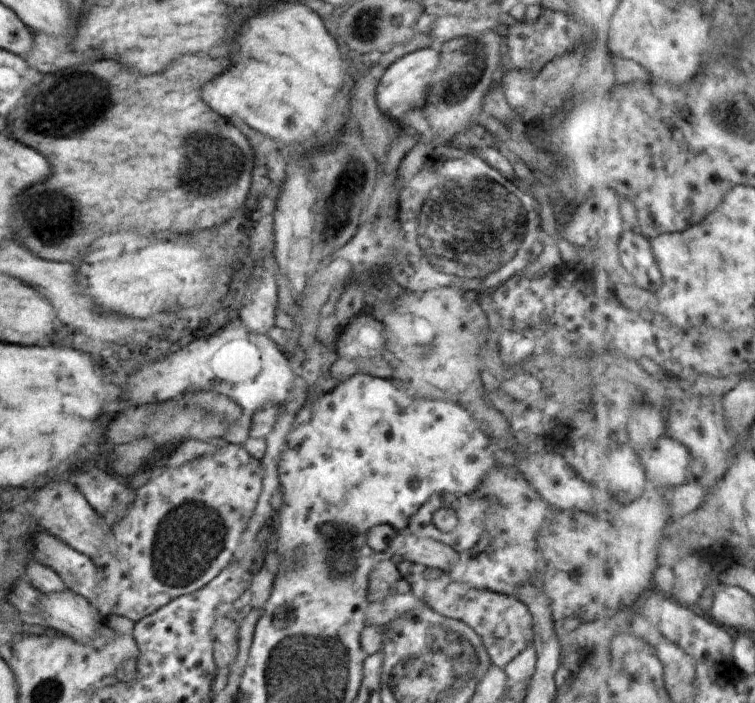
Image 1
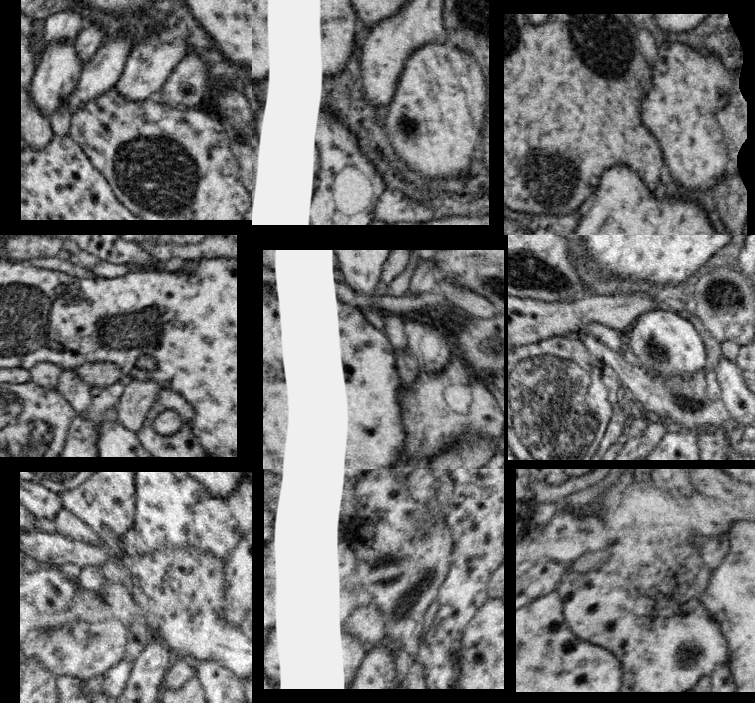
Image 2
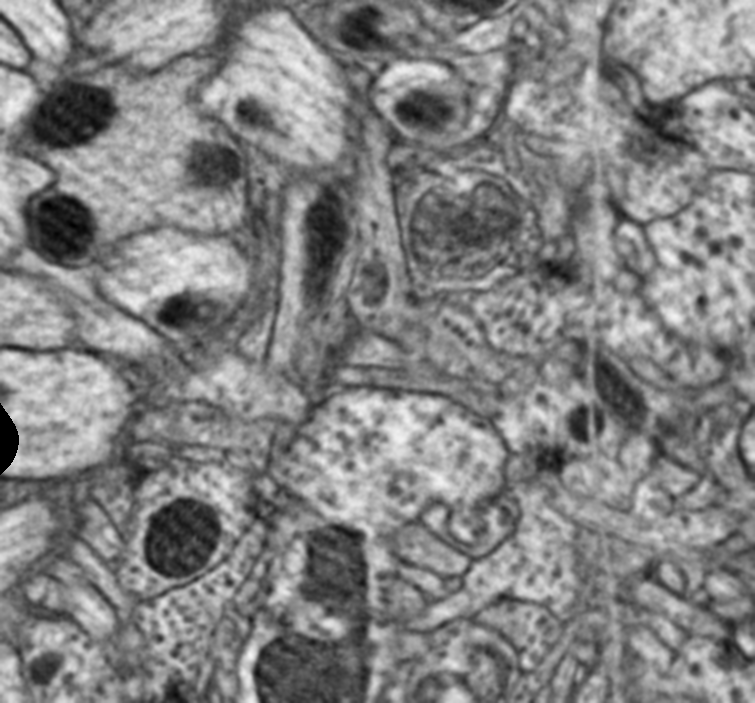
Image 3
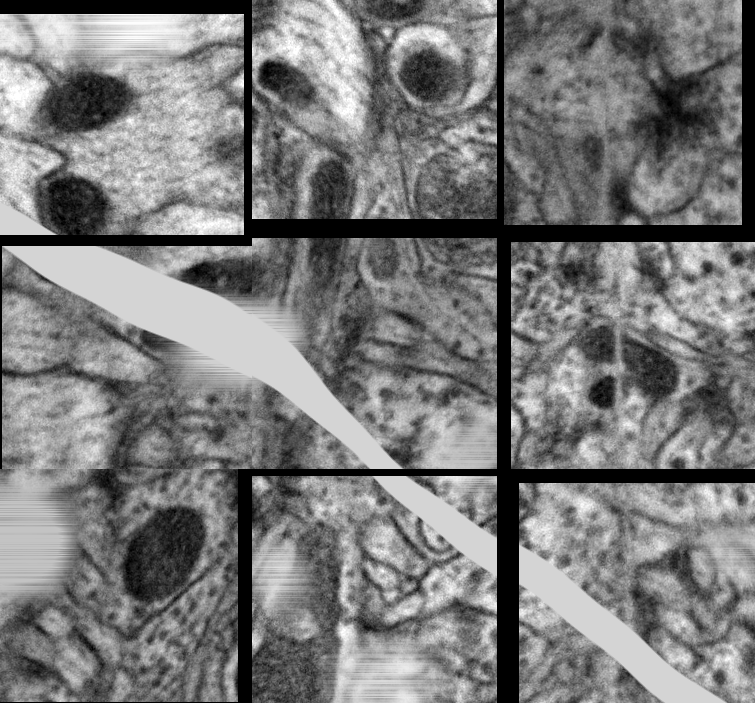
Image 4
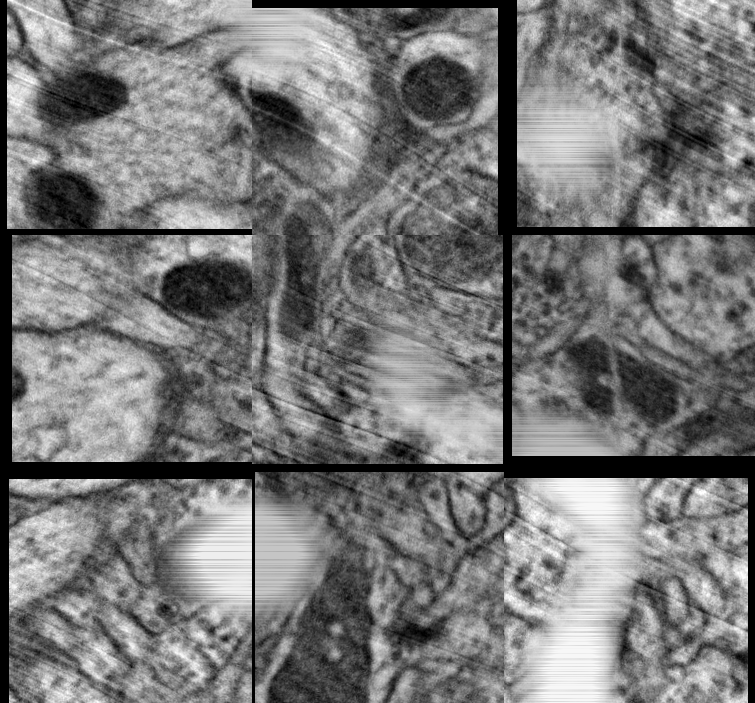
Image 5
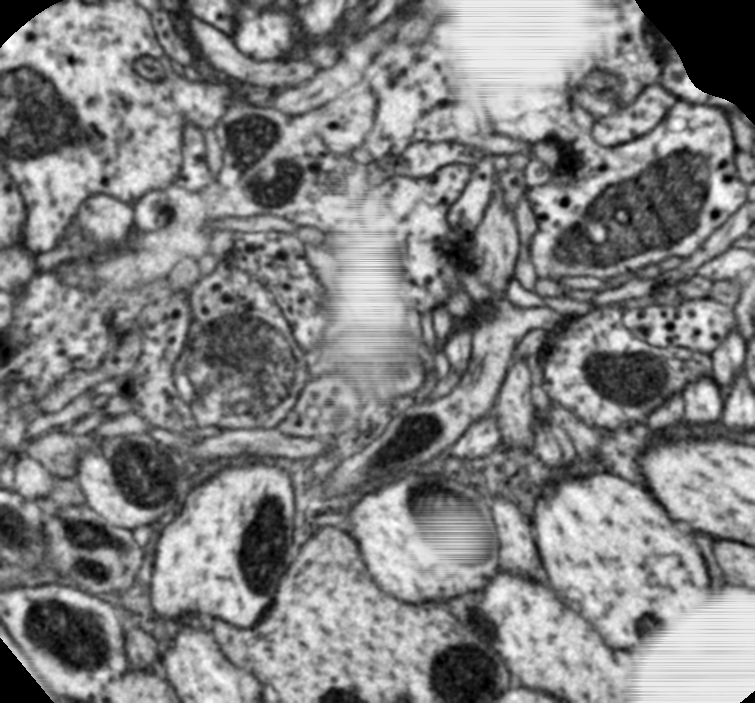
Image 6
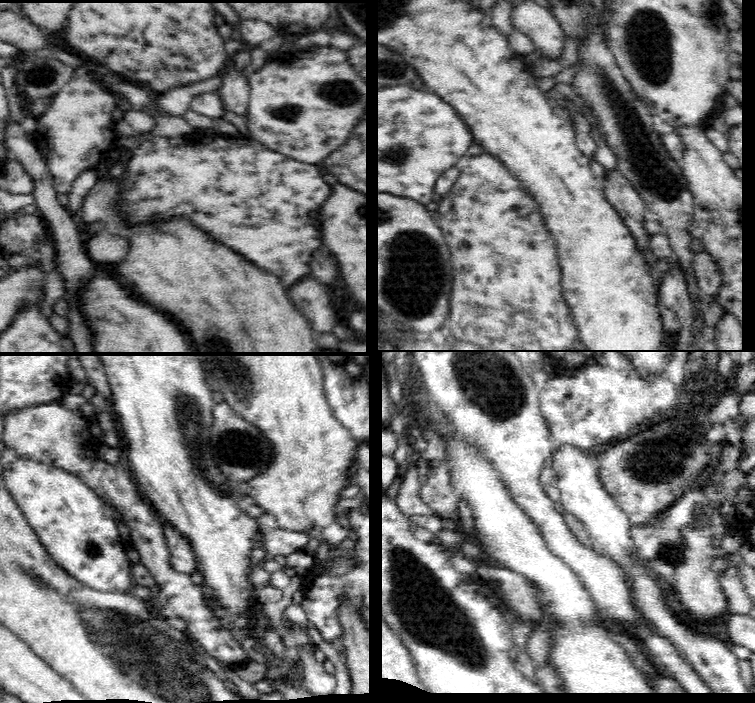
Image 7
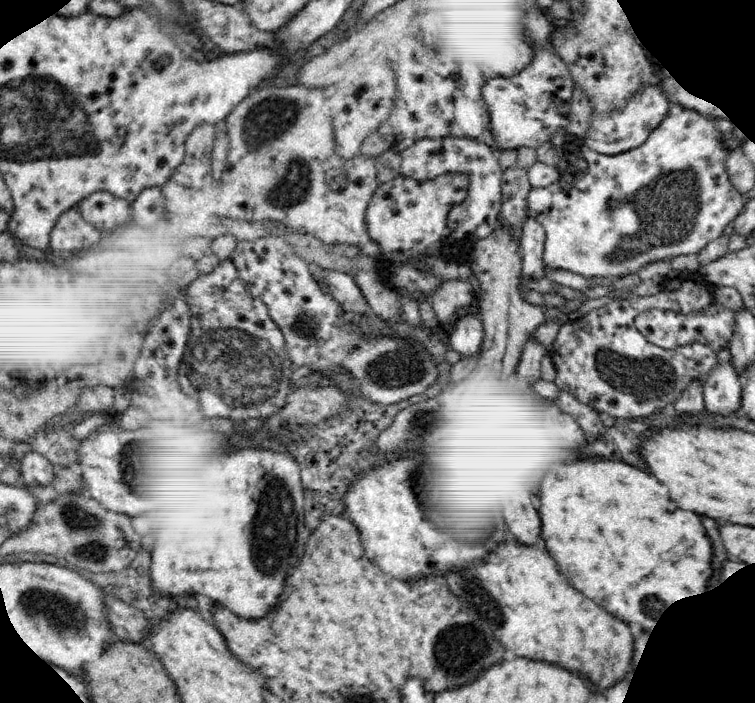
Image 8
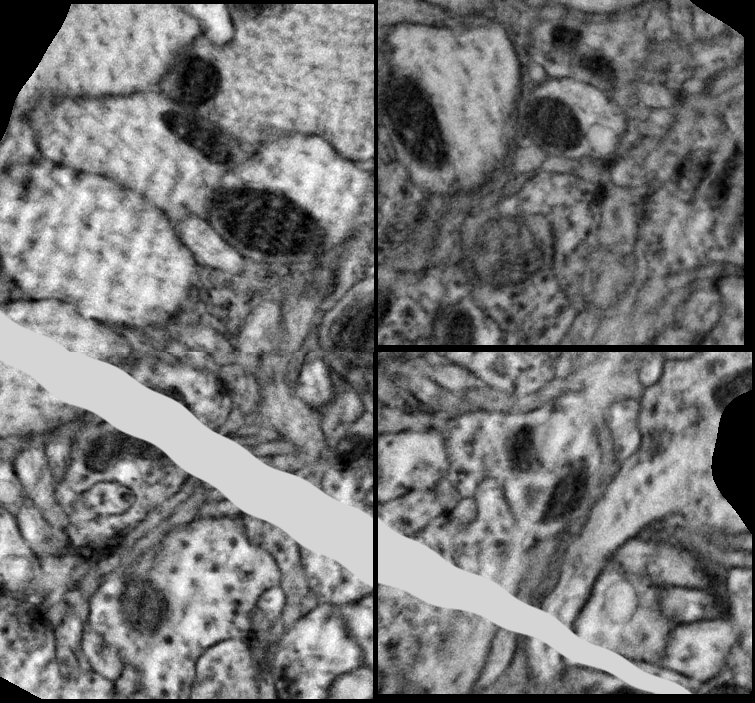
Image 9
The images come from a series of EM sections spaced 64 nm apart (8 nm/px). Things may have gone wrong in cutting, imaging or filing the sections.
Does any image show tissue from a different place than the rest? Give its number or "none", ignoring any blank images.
7

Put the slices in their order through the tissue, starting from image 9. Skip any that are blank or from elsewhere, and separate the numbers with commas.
9, 8, 6, 5, 4, 3, 2, 1

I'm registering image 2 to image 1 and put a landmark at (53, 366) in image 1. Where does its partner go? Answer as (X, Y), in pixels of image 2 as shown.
(331, 16)

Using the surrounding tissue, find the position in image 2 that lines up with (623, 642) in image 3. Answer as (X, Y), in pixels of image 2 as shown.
(107, 621)

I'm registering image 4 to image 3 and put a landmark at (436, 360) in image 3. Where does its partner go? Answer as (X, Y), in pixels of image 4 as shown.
(447, 341)

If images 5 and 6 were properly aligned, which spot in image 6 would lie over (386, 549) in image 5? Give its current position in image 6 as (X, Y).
(523, 229)

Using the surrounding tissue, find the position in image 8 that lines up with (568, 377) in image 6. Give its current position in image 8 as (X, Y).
(580, 375)

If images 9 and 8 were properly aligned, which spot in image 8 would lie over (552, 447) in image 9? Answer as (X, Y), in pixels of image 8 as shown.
(271, 174)

